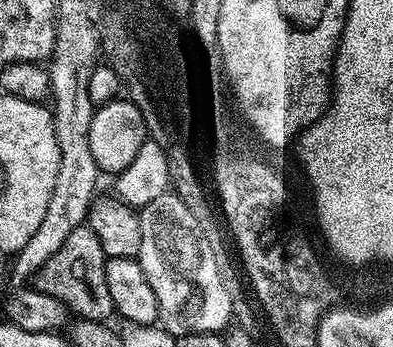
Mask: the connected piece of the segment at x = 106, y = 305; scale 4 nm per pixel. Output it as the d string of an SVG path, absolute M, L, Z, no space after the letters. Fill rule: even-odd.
M84 224L73 229L61 248L45 262L34 279L34 289L45 292L45 296L53 296L53 300L61 300L61 304L65 304L76 319L107 322L115 309L105 284L107 260L101 248L101 240L97 240L91 227Z

